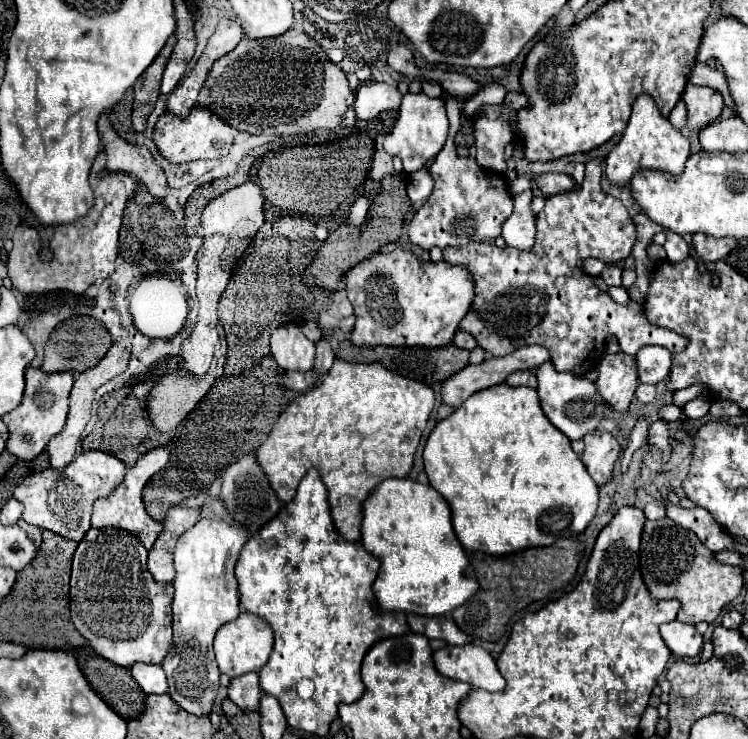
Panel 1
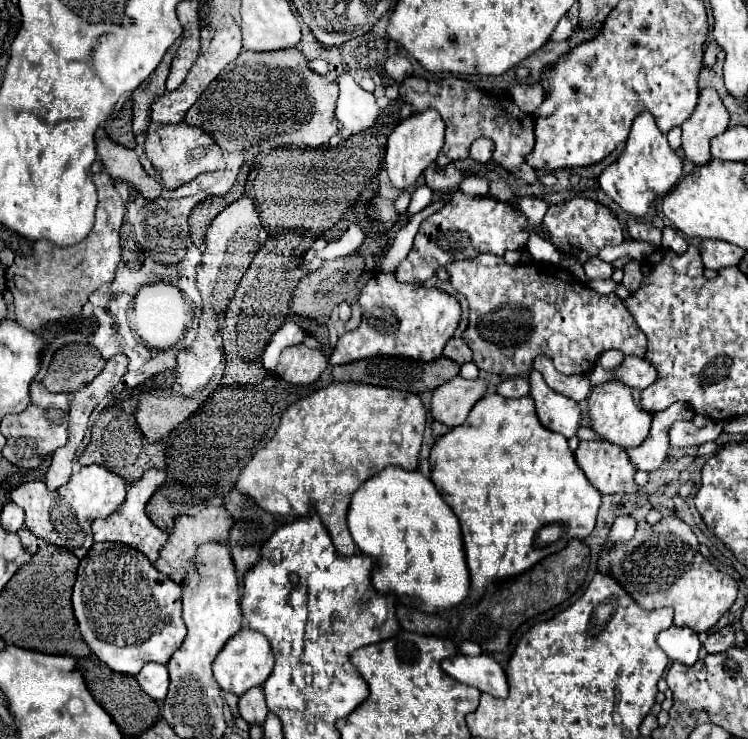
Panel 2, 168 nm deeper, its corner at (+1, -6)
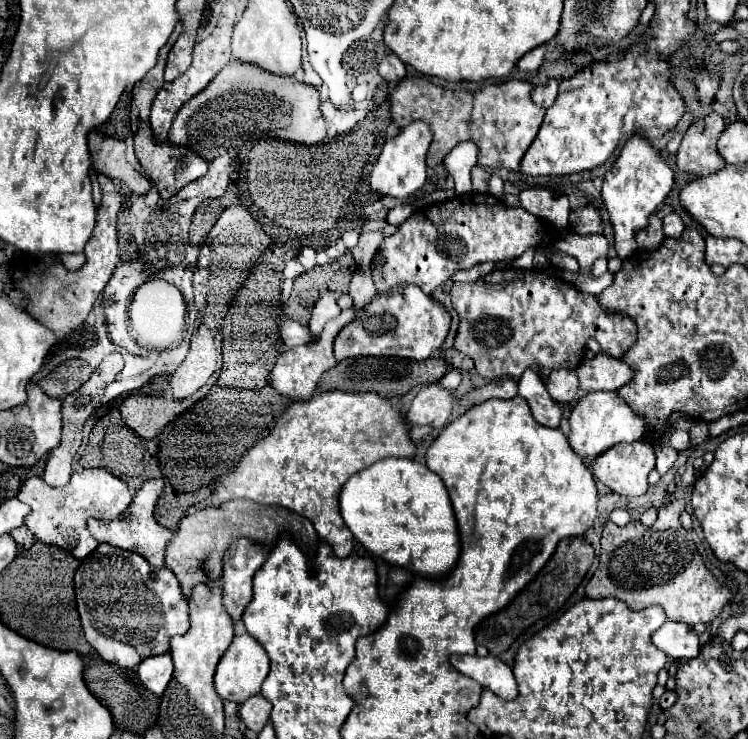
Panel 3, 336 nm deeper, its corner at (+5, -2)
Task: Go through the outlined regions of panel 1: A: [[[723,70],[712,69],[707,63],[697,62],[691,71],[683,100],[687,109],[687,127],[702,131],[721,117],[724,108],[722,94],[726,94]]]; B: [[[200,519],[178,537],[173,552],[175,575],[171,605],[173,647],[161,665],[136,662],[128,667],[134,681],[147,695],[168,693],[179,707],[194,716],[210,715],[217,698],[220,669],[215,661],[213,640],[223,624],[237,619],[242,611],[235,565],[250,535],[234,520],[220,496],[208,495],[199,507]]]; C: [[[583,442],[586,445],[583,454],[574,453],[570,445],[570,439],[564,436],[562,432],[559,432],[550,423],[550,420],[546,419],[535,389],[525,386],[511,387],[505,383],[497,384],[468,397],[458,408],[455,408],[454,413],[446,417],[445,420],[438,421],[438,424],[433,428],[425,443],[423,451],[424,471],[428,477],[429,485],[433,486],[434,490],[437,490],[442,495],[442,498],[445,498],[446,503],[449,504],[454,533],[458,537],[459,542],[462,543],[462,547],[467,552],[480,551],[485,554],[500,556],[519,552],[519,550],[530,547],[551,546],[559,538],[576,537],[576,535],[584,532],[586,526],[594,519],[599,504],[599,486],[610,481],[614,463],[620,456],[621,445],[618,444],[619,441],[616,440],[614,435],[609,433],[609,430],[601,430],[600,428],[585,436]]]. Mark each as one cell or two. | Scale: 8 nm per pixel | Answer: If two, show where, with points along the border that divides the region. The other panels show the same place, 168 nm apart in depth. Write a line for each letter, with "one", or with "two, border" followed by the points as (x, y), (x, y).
A: two, border (689, 85), (708, 85), (722, 93)
B: two, border (161, 665), (168, 686), (167, 692)
C: two, border (581, 455), (581, 462), (585, 470), (598, 487)

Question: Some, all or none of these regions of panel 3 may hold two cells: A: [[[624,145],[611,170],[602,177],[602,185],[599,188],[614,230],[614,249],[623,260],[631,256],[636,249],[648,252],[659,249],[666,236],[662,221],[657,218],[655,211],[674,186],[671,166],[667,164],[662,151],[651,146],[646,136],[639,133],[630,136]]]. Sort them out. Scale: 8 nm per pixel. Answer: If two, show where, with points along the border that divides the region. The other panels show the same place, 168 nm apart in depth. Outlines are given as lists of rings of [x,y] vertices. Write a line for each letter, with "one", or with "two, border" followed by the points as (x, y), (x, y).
A: two, border (654, 212), (647, 218), (646, 226), (639, 229), (633, 235), (638, 248)

